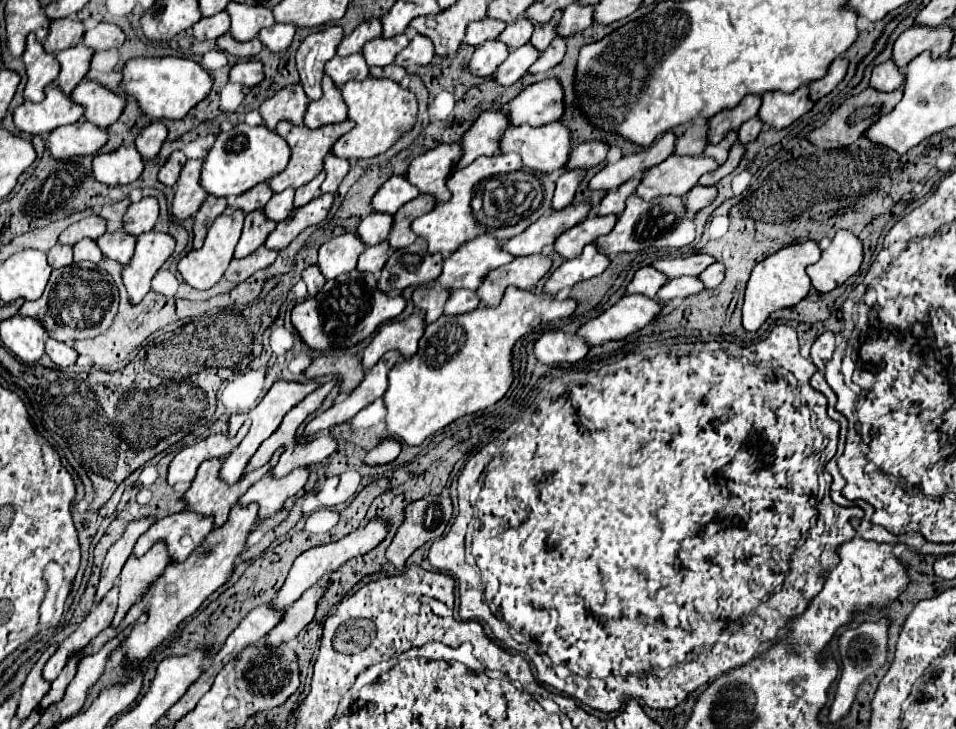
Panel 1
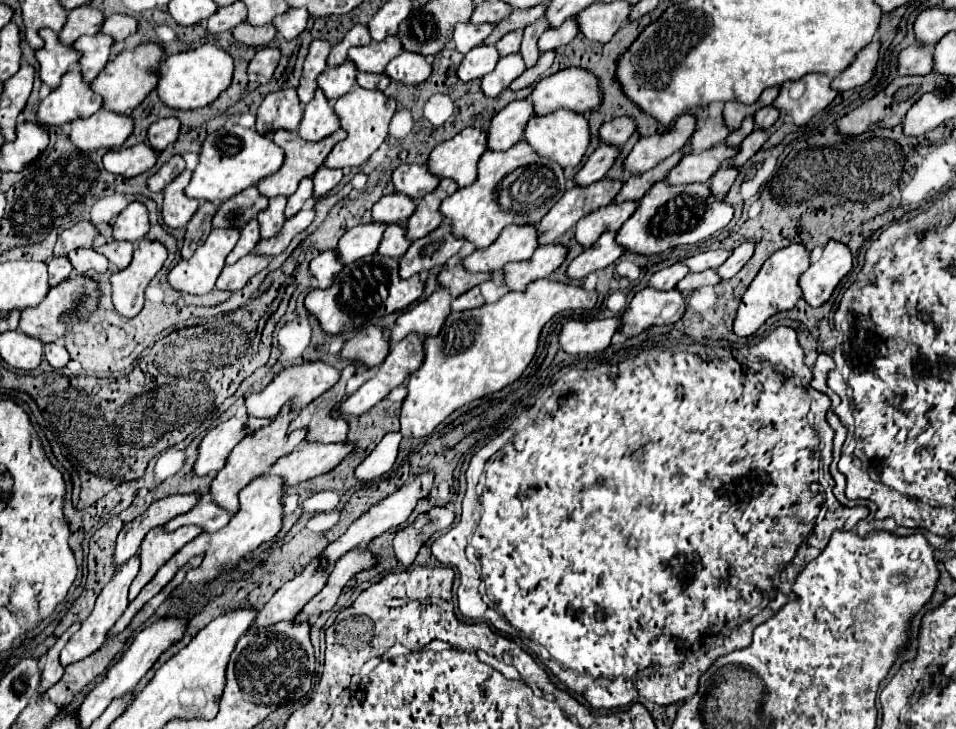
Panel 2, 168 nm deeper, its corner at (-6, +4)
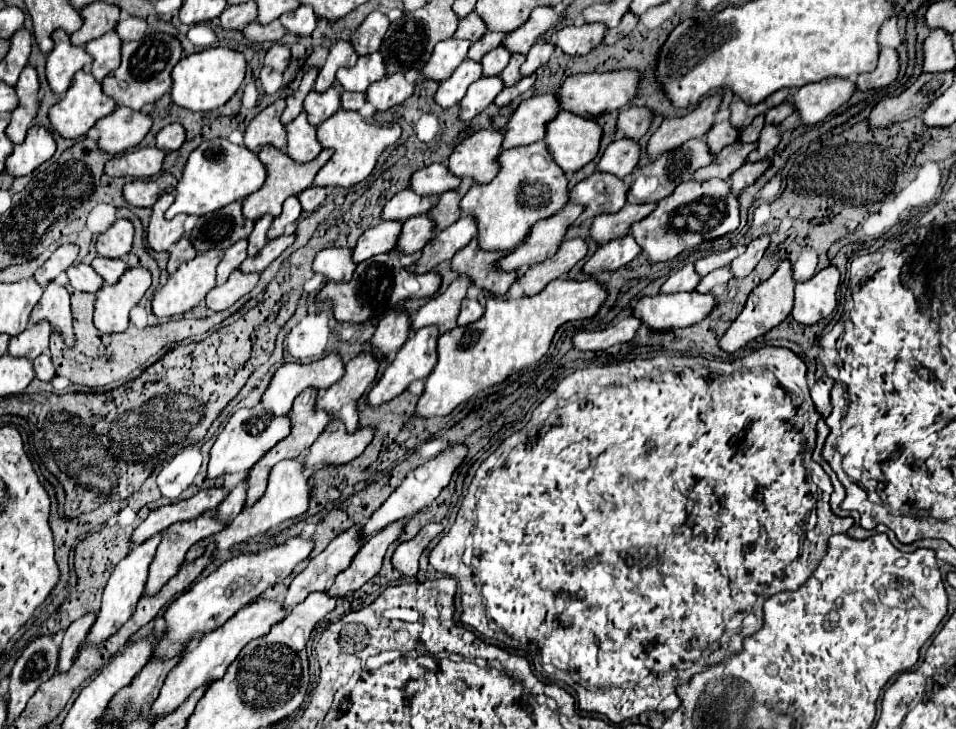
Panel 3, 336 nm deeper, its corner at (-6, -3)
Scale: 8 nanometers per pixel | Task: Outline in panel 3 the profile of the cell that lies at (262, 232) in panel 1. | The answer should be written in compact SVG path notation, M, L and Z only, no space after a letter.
M241 239L225 251L225 257L217 265L217 285L223 285L231 275L231 271L235 271L245 259L247 259L247 239Z

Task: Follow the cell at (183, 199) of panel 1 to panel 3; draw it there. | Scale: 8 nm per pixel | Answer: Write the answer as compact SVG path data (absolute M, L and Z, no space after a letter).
M165 193L153 205L153 215L147 227L147 241L149 241L149 247L155 251L167 251L183 235L183 223L187 215L177 215L171 221L165 219L165 211L171 207L173 199L175 199L173 193Z

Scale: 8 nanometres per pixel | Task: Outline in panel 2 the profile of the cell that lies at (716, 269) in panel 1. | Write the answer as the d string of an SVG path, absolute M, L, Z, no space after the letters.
M751 238L751 240L745 240L741 246L737 246L735 250L733 250L733 254L717 268L717 272L719 272L719 276L723 278L723 280L729 280L729 278L733 278L747 262L749 262L749 258L753 256L753 252L755 252L755 240Z

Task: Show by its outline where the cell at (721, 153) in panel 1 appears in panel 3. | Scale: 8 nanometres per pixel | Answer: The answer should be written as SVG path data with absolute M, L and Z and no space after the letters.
M763 115L755 117L755 119L753 119L753 123L741 131L739 141L741 141L741 143L755 143L755 141L757 141L757 137L759 137L759 133L761 133L761 129L763 129L763 119L765 119Z

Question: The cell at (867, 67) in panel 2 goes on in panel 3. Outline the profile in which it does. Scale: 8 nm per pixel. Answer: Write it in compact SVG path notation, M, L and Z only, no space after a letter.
M881 47L877 69L871 71L871 73L859 75L857 81L855 81L855 85L857 85L859 91L869 91L869 89L887 87L887 85L897 77L897 69L899 69L897 51L895 51L895 49L889 49L889 47Z

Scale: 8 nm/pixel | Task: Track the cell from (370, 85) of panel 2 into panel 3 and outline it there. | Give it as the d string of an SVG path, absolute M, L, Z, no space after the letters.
M343 91L343 93L341 93L341 107L343 107L343 109L359 111L365 103L367 103L365 93L355 93L355 91Z

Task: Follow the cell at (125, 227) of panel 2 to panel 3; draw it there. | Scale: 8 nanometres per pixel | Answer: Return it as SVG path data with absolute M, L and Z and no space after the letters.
M117 219L99 239L97 253L101 257L123 257L133 247L133 223L129 219Z

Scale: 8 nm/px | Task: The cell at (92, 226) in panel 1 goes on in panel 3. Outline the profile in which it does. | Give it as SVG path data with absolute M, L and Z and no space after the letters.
M63 243L63 245L35 271L37 283L41 283L41 285L45 287L49 281L57 279L67 267L71 267L71 265L75 263L77 255L79 255L79 245L75 245L75 243Z

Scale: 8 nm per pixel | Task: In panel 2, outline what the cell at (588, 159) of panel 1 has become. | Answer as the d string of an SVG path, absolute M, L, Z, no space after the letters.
M617 116L613 120L607 120L601 126L599 134L601 134L603 142L623 146L635 130L637 130L637 126L635 126L635 120L631 116Z

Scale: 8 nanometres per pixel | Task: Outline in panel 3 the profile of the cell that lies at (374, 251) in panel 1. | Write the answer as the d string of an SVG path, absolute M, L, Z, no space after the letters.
M417 215L417 217L411 217L403 223L403 229L397 237L397 245L395 249L405 253L405 255L413 255L417 251L423 249L423 245L433 239L433 227L431 227L431 221L427 219L427 215Z

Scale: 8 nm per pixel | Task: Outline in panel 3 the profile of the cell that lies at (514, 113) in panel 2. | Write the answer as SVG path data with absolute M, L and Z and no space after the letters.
M553 93L523 99L505 127L503 149L513 149L519 145L541 141L545 123L549 123L549 119L555 119L557 113L559 107Z

